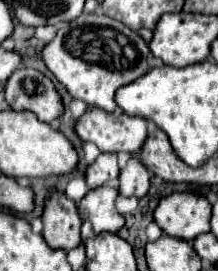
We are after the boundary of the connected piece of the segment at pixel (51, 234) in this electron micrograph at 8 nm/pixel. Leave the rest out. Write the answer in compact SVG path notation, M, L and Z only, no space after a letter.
M48 190L48 196L44 200L44 210L42 210L42 236L52 248L62 248L70 250L82 242L80 238L80 216L78 208L72 200L66 198L64 192L60 190Z

